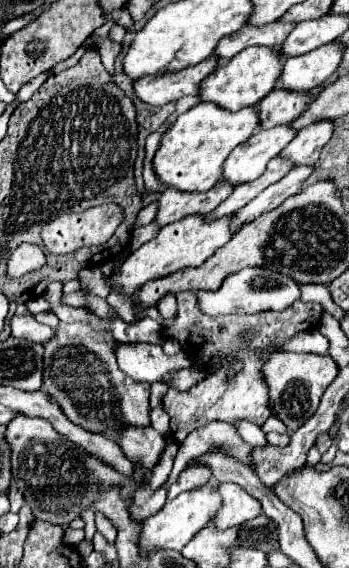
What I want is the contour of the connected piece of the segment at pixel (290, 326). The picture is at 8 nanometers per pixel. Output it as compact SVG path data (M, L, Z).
M187 291L179 293L177 303L179 303L179 311L173 321L161 319L157 307L149 307L141 311L141 315L151 317L157 323L161 323L165 335L167 337L173 335L181 343L183 351L195 361L199 361L201 365L207 365L217 355L233 355L237 359L229 367L221 367L217 373L209 373L207 379L203 379L201 383L197 383L185 393L177 393L175 389L167 391L167 395L163 397L163 407L167 409L171 417L173 437L179 443L183 443L191 431L211 421L225 421L231 425L235 425L237 421L251 421L251 423L263 425L267 417L271 415L267 385L261 377L261 365L271 355L267 349L287 341L289 337L301 331L313 329L315 327L315 303L295 301L289 309L281 313L267 311L259 315L221 315L215 319L199 311L195 293L187 293Z

